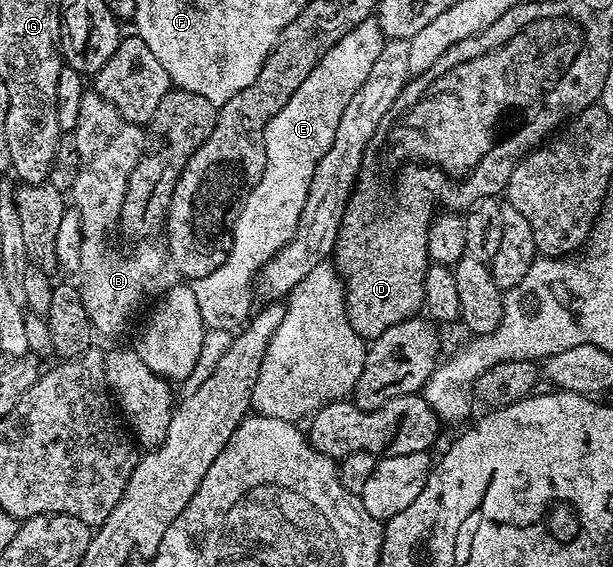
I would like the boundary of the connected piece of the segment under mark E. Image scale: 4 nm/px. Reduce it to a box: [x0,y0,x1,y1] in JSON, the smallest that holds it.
[190,19,384,331]

